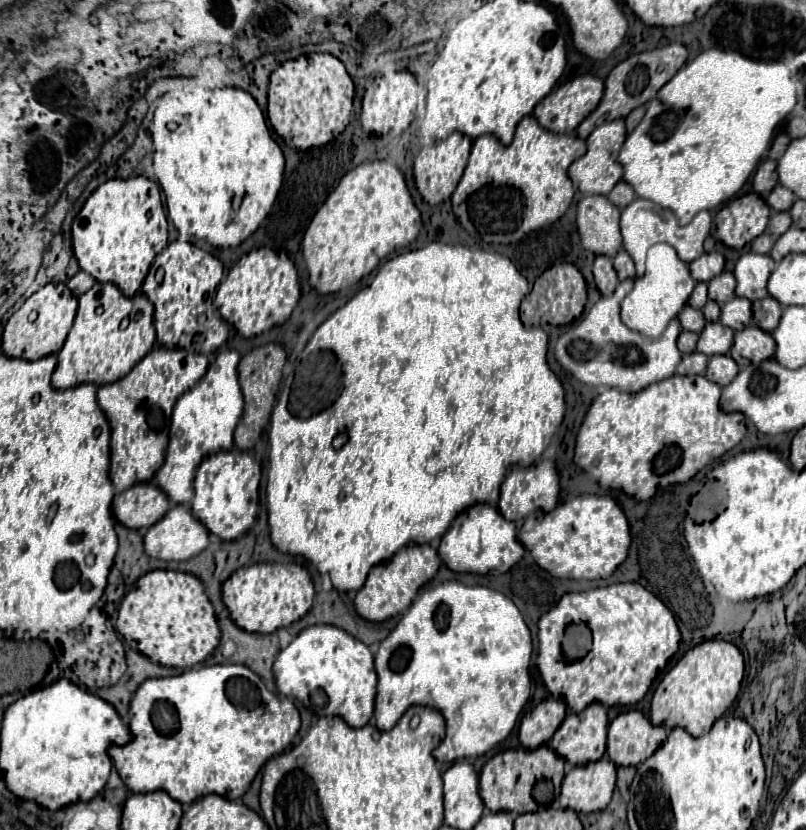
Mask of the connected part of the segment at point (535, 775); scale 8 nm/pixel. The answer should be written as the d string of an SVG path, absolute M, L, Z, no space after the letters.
M550 747L508 749L492 757L480 773L480 797L490 811L544 811L552 805L564 777L564 759Z

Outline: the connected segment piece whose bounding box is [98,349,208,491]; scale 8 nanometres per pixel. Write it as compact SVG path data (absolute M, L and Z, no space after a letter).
M164 349L164 353L154 355L152 351L120 381L108 383L98 387L98 403L110 423L112 437L110 437L110 479L116 489L124 491L132 487L138 481L148 481L154 477L158 467L164 463L164 453L168 445L168 429L170 429L170 417L172 407L180 393L192 389L200 377L204 377L208 367L208 359L200 353L188 353L184 349Z

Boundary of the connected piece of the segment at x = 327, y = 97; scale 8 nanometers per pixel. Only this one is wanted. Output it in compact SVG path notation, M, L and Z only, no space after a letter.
M310 53L280 65L270 77L268 121L276 135L290 147L308 151L330 143L350 121L354 101L354 83L342 61L330 53Z

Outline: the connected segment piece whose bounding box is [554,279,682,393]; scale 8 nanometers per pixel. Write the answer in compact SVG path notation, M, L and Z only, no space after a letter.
M634 279L622 281L610 297L600 299L590 309L590 313L578 327L572 327L558 337L554 349L556 361L566 371L570 371L578 381L594 387L606 385L606 387L616 387L620 391L638 393L644 387L674 375L676 365L682 359L682 353L676 347L680 321L674 319L658 339L648 339L636 331L630 331L620 321L620 303L632 291L632 287L634 287Z

